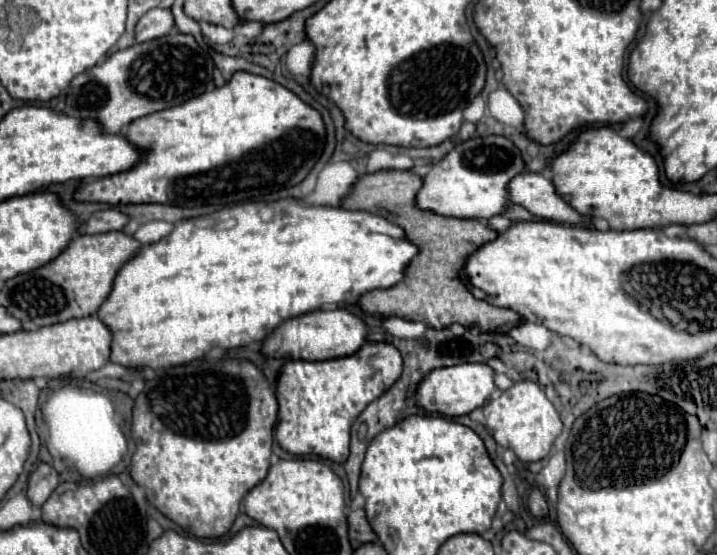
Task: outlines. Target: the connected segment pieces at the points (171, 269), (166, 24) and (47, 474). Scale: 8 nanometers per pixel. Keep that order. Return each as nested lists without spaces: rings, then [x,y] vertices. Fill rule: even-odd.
[[[278,199],[272,203],[244,203],[244,205],[234,205],[228,209],[218,211],[216,215],[208,215],[208,217],[198,217],[198,219],[186,219],[174,225],[174,231],[160,239],[158,243],[146,245],[140,249],[140,253],[130,259],[116,275],[114,281],[114,289],[112,295],[104,301],[104,305],[98,311],[98,317],[112,329],[114,333],[114,341],[112,341],[112,361],[124,367],[152,367],[152,369],[160,369],[160,367],[170,367],[170,365],[180,365],[180,363],[190,363],[194,359],[200,359],[202,355],[206,355],[210,349],[214,347],[222,347],[222,349],[234,349],[234,347],[242,347],[248,345],[250,341],[264,341],[282,321],[316,311],[324,305],[338,305],[352,299],[360,299],[364,293],[370,293],[374,289],[388,289],[394,287],[396,283],[400,283],[406,275],[406,269],[410,265],[410,261],[416,257],[418,247],[408,241],[406,233],[402,227],[398,227],[396,223],[390,223],[386,217],[382,215],[374,215],[368,211],[348,211],[342,207],[322,207],[322,205],[302,205],[298,199]],[[260,205],[272,207],[272,217],[264,219],[260,215]]]
[[[154,7],[150,9],[136,25],[136,41],[152,41],[158,37],[166,37],[174,27],[174,15],[170,9]]]
[[[38,463],[38,467],[32,471],[28,479],[28,489],[26,495],[32,505],[40,507],[48,499],[48,495],[58,487],[60,479],[58,473],[48,465],[48,463]]]

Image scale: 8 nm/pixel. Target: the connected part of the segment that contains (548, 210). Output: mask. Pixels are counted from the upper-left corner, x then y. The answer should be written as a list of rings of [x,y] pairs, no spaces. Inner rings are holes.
[[[542,173],[516,175],[516,179],[512,179],[508,189],[512,191],[512,203],[526,207],[532,215],[542,217],[546,221],[570,223],[570,225],[590,221],[588,217],[578,213],[574,207],[570,207],[556,193],[554,183],[546,179]]]

